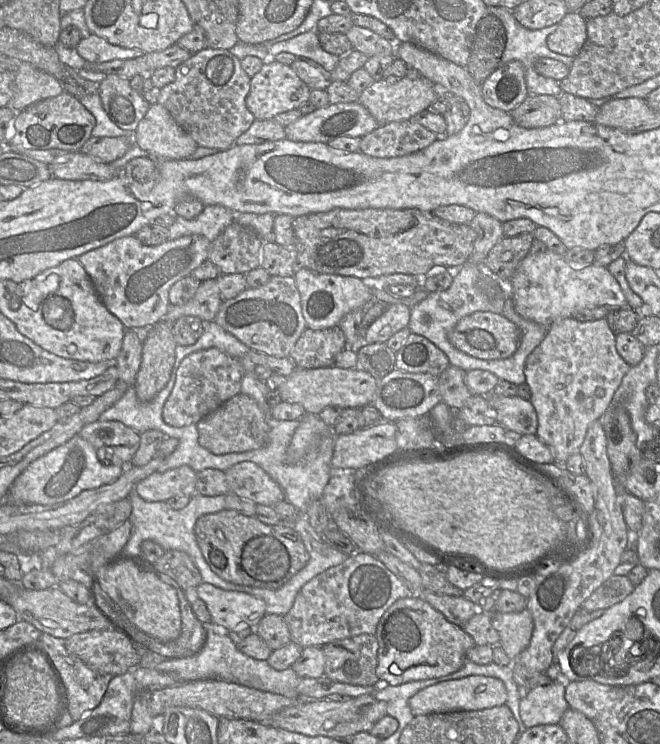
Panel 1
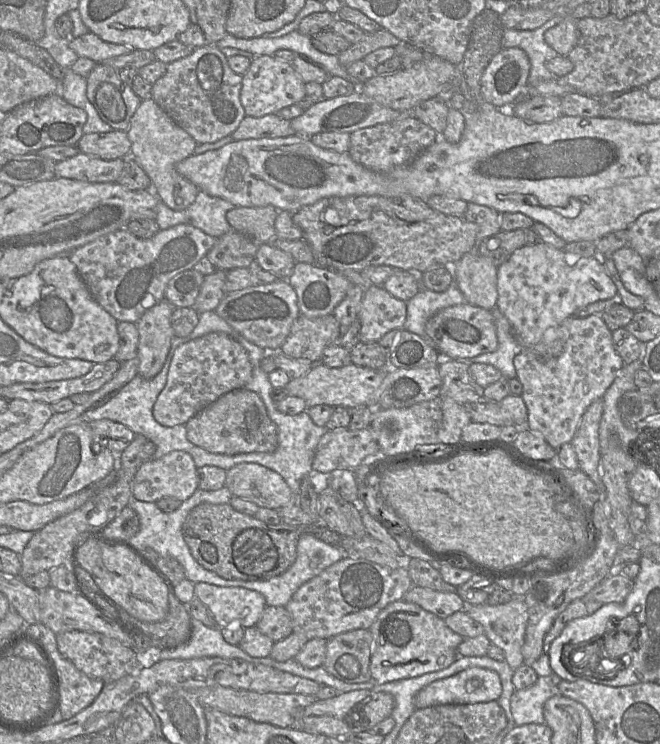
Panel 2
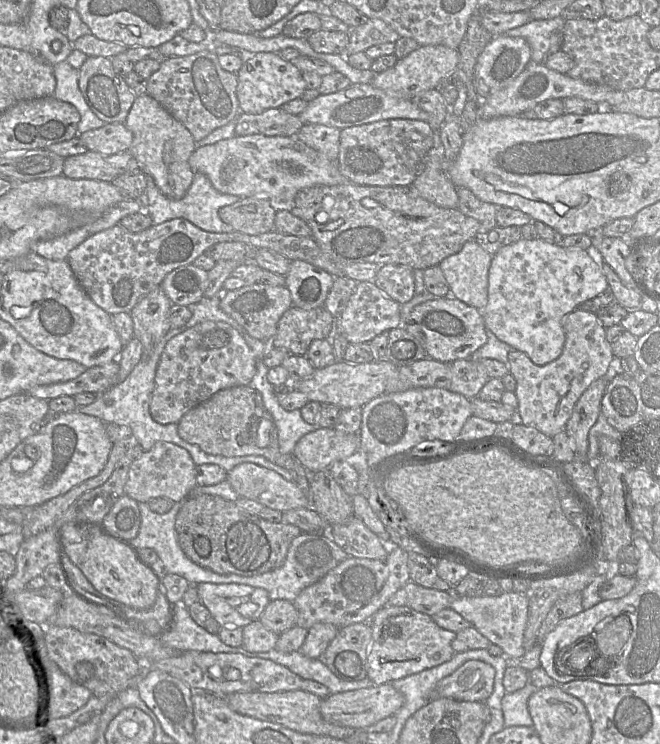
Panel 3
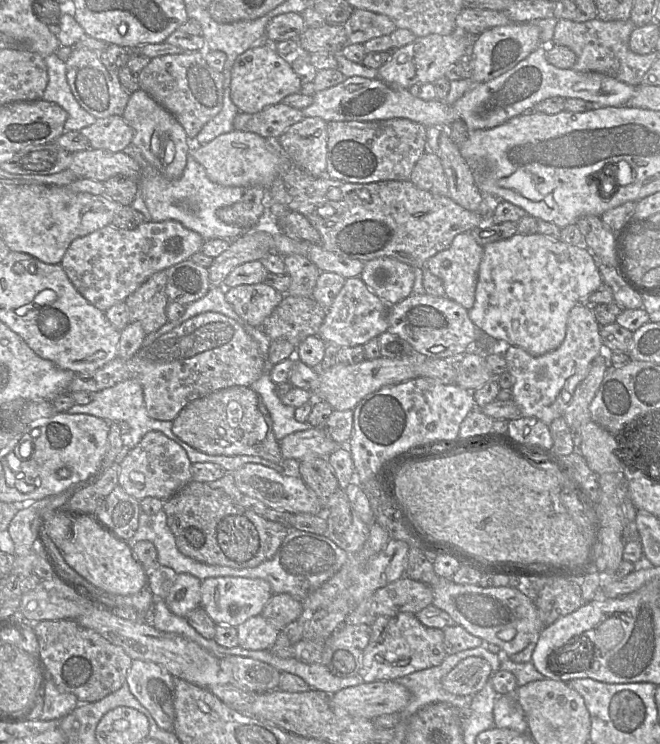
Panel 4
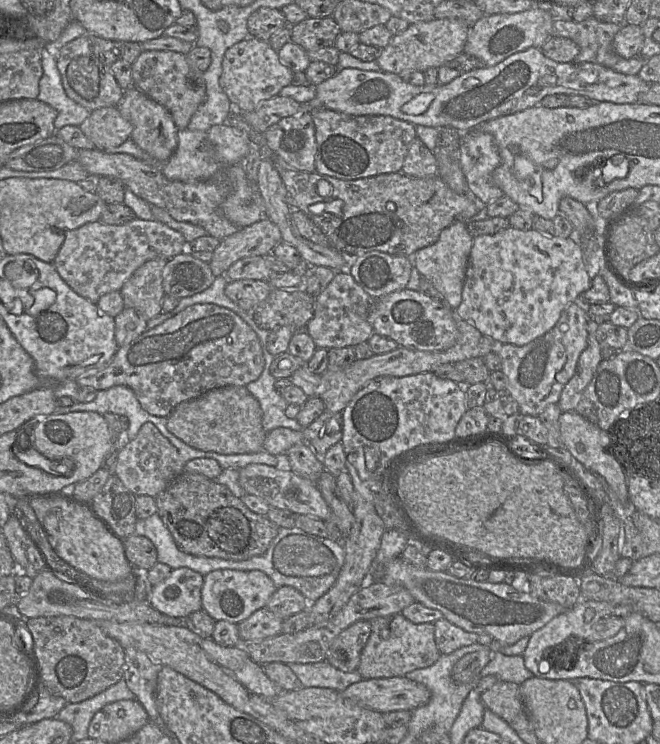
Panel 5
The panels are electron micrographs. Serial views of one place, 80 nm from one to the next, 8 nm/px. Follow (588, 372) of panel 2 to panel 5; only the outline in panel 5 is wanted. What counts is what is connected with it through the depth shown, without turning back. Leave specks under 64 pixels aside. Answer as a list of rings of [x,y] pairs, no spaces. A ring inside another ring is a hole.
[[[581,302],[569,304],[557,324],[543,336],[522,346],[499,344],[497,353],[507,376],[506,391],[519,405],[521,414],[539,416],[549,405],[559,402],[561,392],[576,371],[578,360],[588,346],[590,319]]]

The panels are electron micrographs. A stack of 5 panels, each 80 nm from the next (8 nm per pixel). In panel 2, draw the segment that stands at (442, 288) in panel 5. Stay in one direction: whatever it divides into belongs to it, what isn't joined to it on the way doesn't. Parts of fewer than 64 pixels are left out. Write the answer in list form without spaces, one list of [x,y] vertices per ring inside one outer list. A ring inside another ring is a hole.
[[[476,250],[465,254],[451,266],[453,280],[466,303],[487,310],[497,307],[497,266]]]

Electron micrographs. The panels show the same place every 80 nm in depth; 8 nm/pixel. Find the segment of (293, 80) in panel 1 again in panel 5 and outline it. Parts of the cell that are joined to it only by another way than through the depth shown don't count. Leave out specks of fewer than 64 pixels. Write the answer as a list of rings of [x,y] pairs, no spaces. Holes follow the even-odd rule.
[[[247,37],[226,50],[222,60],[222,73],[219,81],[235,110],[243,113],[255,110],[264,100],[278,95],[283,87],[291,84],[293,73],[281,62],[277,51],[272,48],[268,41]]]

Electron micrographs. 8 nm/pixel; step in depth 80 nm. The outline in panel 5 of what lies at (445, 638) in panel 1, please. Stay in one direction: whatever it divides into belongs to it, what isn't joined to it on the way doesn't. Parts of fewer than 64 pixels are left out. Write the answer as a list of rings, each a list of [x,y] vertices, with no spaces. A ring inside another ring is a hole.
[[[398,613],[376,617],[370,624],[371,633],[356,669],[363,679],[405,676],[413,670],[431,666],[441,656],[435,643],[434,623],[415,624]]]

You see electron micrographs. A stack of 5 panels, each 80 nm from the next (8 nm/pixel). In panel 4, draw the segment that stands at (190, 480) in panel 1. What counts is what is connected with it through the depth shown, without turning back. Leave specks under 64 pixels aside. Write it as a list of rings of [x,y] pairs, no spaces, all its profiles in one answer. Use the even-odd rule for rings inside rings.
[[[159,431],[146,433],[120,463],[119,485],[138,500],[156,497],[167,500],[192,480],[191,462],[185,450]]]

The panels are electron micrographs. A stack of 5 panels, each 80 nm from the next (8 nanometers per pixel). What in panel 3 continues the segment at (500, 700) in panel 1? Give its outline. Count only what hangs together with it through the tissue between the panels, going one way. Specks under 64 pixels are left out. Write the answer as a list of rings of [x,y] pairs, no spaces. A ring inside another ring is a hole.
[[[469,660],[436,684],[431,700],[448,698],[485,702],[493,692],[494,679],[495,669],[491,665],[480,660]]]

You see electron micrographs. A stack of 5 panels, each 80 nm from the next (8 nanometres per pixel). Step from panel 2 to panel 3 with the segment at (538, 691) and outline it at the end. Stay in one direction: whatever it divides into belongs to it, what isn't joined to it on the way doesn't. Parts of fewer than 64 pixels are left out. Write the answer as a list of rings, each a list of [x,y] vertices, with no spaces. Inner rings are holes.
[[[528,681],[524,688],[504,695],[501,705],[505,727],[532,727],[533,721],[528,710],[528,700],[537,689]]]

